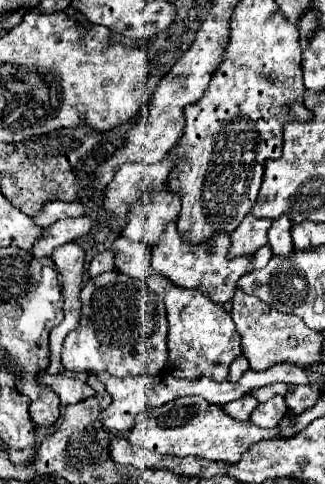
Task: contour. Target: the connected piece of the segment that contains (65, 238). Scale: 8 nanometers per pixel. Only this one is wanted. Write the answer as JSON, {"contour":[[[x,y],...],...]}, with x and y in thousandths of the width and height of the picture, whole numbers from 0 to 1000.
{"contour":[[[206,450],[206,455],[188,455],[175,463],[157,463],[151,471],[132,475],[126,492],[114,496],[114,508],[102,508],[95,525],[108,533],[132,533],[132,529],[157,529],[163,512],[188,508],[188,504],[206,504],[218,496],[237,496],[249,492],[255,483],[268,483],[280,471],[292,467],[286,455],[274,450]]]}

